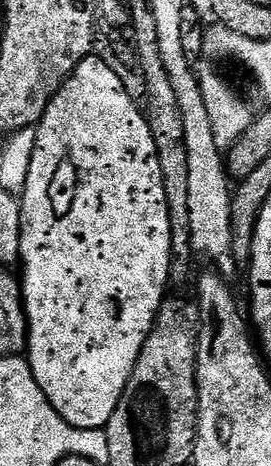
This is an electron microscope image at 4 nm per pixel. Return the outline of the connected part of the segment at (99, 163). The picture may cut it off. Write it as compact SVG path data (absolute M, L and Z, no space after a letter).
M98 55L85 58L68 77L67 82L57 91L49 103L45 115L35 129L35 150L33 163L29 163L29 179L21 194L21 247L19 261L23 265L21 288L23 291L23 310L27 313L27 352L25 360L31 366L31 374L41 387L45 399L76 431L106 430L117 403L121 403L125 387L133 375L133 367L141 355L141 347L151 334L155 315L168 296L170 282L170 225L169 206L166 203L165 186L162 182L161 168L157 159L157 147L149 131L149 123L144 110L121 87L121 79L113 72L113 67L105 64Z

